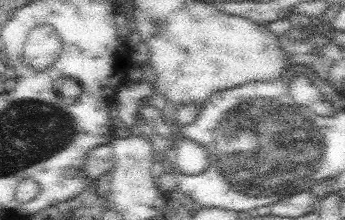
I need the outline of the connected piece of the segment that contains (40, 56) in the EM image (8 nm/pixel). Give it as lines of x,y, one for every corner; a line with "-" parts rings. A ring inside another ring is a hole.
50,24
31,29
23,45
23,62
35,71
47,70
59,58
62,39

